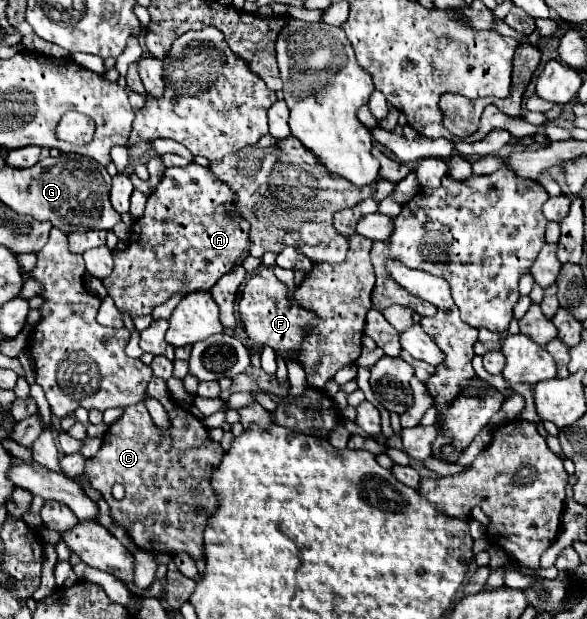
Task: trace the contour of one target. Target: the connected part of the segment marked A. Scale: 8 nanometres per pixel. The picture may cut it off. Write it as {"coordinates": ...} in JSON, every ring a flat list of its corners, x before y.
{"coordinates":[[189,163,187,167,167,167,155,191,147,199,143,217,131,225,127,249,113,255,113,273,103,279,103,285,111,299,115,299,117,309,127,311,133,319,149,315,171,295,209,291,225,273,229,273,235,265,235,259,249,245,251,229,251,225,243,217,231,215,236,200,237,196,211,173,211,169,205,169,197,163]]}

